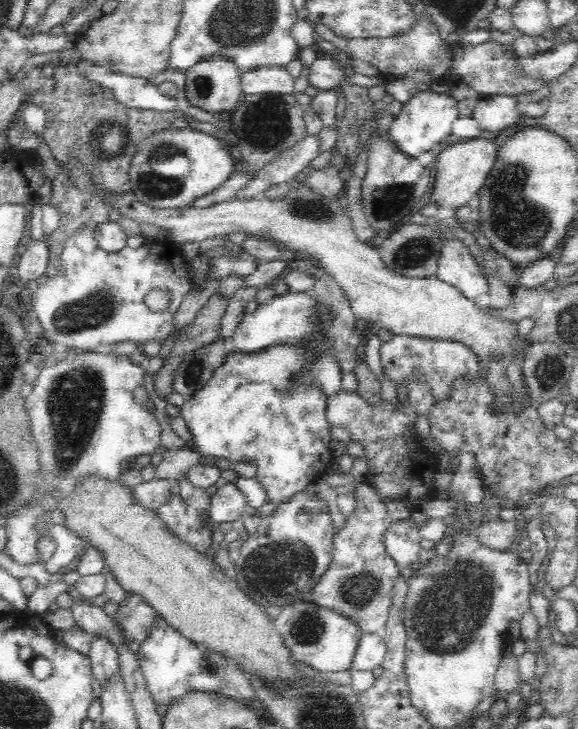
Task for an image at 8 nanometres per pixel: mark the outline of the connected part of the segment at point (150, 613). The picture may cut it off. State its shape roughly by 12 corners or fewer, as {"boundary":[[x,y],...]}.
{"boundary":[[140,597],[116,613],[127,648],[136,656],[158,615]]}

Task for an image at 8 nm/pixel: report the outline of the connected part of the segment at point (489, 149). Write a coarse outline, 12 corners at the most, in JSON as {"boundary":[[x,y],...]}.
{"boundary":[[501,140],[448,145],[435,160],[431,201],[455,210],[480,192]]}

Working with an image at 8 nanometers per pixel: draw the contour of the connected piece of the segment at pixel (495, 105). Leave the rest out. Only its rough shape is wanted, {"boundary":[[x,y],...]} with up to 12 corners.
{"boundary":[[515,97],[482,98],[472,117],[481,132],[522,120]]}

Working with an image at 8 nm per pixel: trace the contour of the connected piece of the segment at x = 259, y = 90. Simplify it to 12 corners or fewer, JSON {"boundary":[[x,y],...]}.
{"boundary":[[284,68],[241,75],[244,94],[294,94]]}

